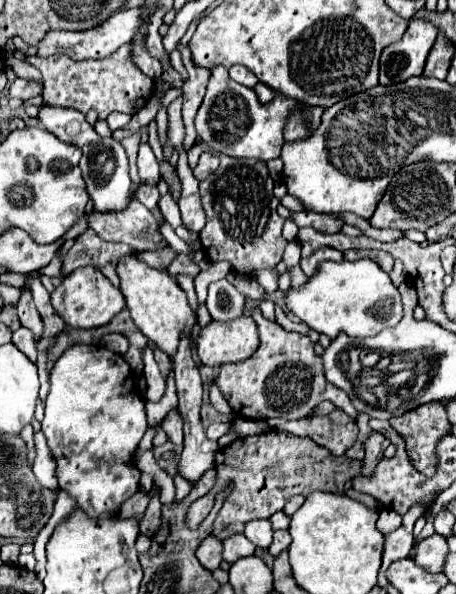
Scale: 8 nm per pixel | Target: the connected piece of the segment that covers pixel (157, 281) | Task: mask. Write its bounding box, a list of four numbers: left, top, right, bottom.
[116,256,196,356]

